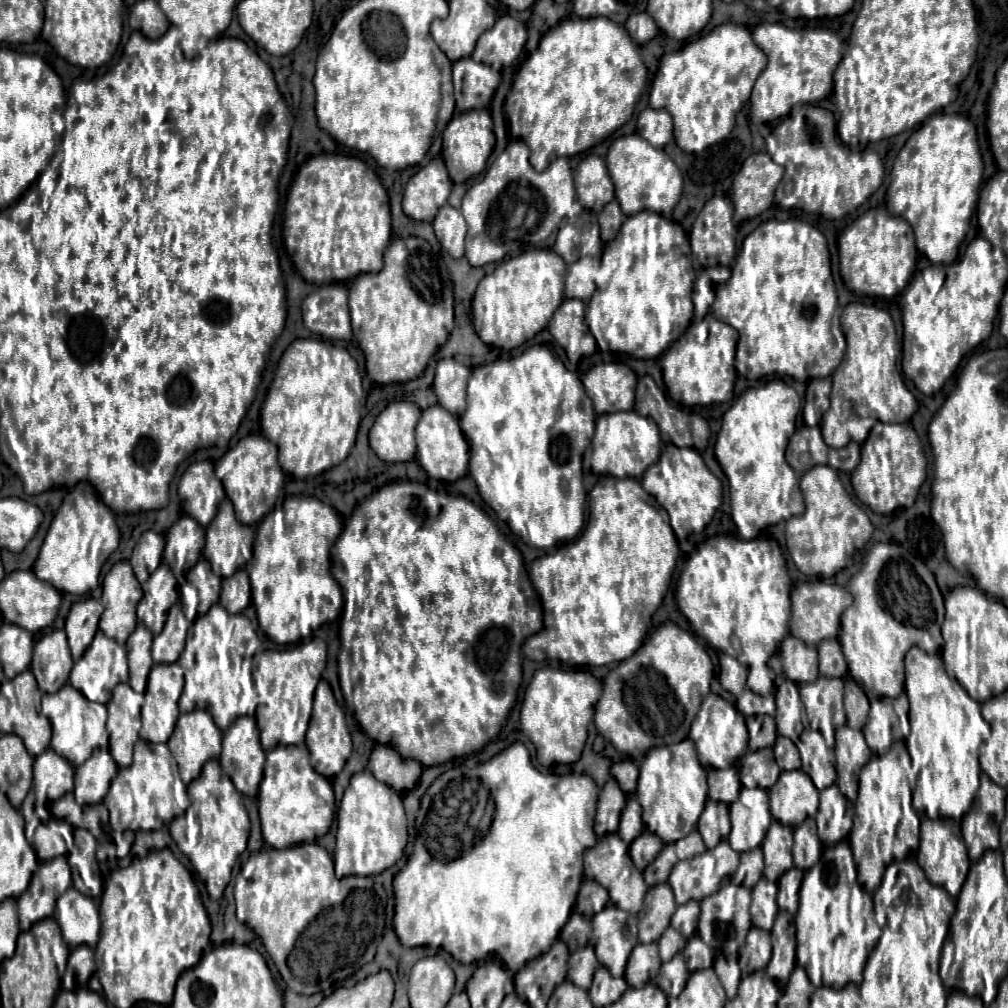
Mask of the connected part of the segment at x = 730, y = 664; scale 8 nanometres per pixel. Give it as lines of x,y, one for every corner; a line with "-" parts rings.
727,654
719,656
719,666
721,666
721,672
719,672
721,686
735,696
741,694
747,684
747,666
743,666
733,656
727,656

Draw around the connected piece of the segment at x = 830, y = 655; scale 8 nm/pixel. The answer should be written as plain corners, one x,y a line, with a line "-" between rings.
823,640
819,646
819,674
841,678
847,674
847,662
843,658
839,640

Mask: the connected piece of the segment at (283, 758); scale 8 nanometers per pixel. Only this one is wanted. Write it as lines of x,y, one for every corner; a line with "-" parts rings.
277,746
267,752
263,782
259,786
259,816
265,844
289,848
327,834
335,814
335,796
327,778
315,774
305,746

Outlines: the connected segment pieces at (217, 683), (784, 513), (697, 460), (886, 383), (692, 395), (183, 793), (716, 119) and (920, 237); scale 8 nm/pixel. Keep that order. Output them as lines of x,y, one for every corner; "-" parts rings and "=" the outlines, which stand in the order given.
215,604
215,606
211,606
211,610
207,614
199,616
191,624
191,632
187,636
185,650
179,656
179,664
185,670
185,688
183,688
183,694
179,698
180,713
191,712
195,708
207,710
215,718
215,724
221,730
225,730
239,716
237,704
239,704
241,686
239,686
239,680
233,678
233,668
231,668
231,660
229,660
229,642
231,642
231,636
233,636
233,632
231,632
231,624
229,624
229,614
227,614
227,610
223,610
223,606
=
773,380
759,388
747,388
723,414
715,456
729,480
731,517
740,538
757,538
773,524
803,512
799,480
785,460
785,448
795,432
795,416
800,409
797,392
783,380
=
667,444
661,452
661,458
645,470
641,484
643,490
655,496
657,502
667,510
677,540
685,540
687,536
701,532
721,506
721,482
709,472
703,458
693,448
677,448
675,444
=
851,302
841,314
841,328
847,338
847,350
831,377
831,406
821,418
821,434
831,448
843,448
849,440
863,444
877,420
909,422
917,410
917,400
899,374
899,342
889,312
874,305
=
707,314
707,318
701,322
693,322
661,358
663,380
669,398
681,406
707,406
731,400
735,384
733,360
737,338
739,334
735,328
715,320
711,314
=
145,740
135,744
133,764
119,768
103,802
109,808
109,824
115,832
139,828
157,830
183,814
190,804
187,787
180,779
177,764
167,744
153,744
=
721,24
715,26
709,34
687,42
681,50
665,54
659,62
659,70
652,82
651,94
649,94
649,106
655,110
667,110
675,124
675,142
685,152
703,152
715,142
725,140
733,126
735,116
751,96
755,78
759,76
759,70
767,64
767,58
763,58
763,50
755,46
752,33
745,26
739,24
=
933,114
897,154
887,188
887,210
891,216
901,216
911,224
921,254
933,264
951,264
969,230
981,178
983,160
975,124
957,114

